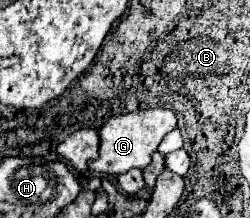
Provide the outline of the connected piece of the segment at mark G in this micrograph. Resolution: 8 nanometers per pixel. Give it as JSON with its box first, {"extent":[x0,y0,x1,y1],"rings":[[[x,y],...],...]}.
{"extent":[88,108,176,176],"rings":[[[166,108],[138,110],[122,116],[114,116],[114,122],[106,122],[100,128],[100,154],[88,166],[96,174],[118,176],[132,168],[146,168],[152,160],[152,152],[158,150],[162,138],[176,128],[176,114]]]}

